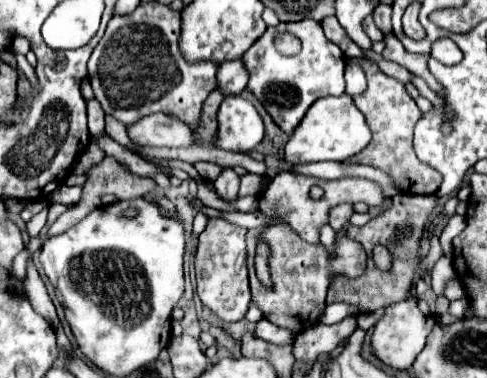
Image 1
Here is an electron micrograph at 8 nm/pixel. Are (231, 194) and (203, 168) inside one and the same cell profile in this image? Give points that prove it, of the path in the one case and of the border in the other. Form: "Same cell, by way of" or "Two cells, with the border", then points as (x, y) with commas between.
Two cells, with the border (213, 183), (216, 180), (216, 177), (221, 173), (222, 167)

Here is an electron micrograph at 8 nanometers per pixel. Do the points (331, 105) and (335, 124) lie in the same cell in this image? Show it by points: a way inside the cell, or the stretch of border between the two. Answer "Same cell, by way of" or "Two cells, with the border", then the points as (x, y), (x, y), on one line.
Same cell, by way of (338, 115)

